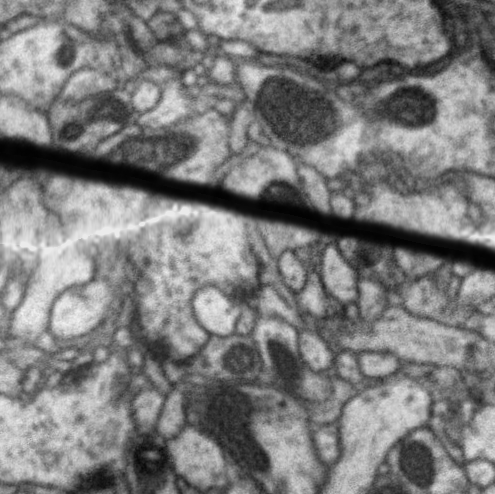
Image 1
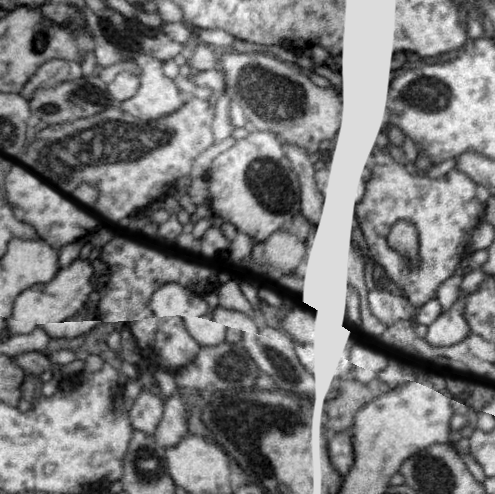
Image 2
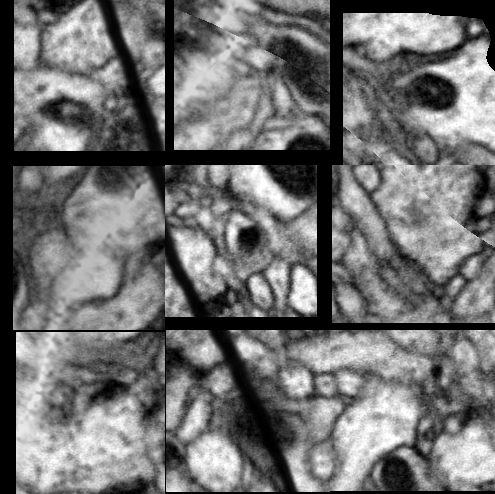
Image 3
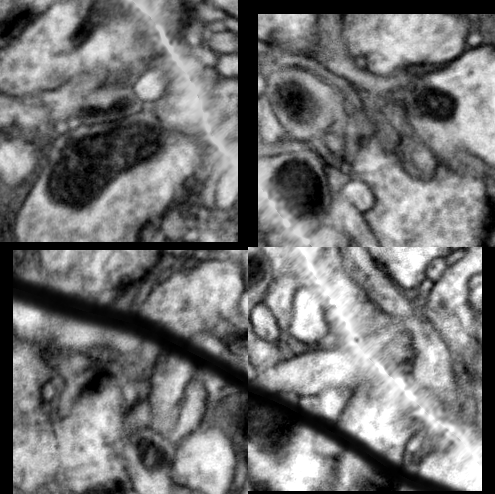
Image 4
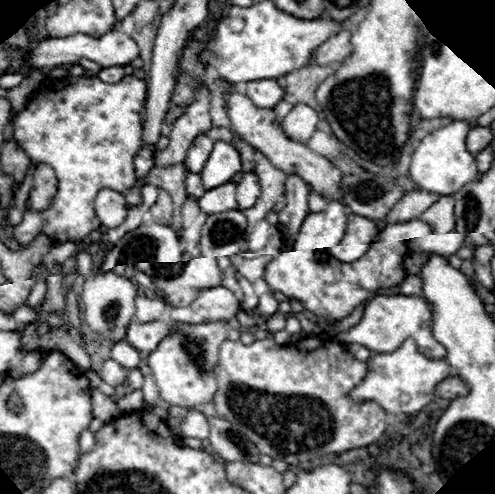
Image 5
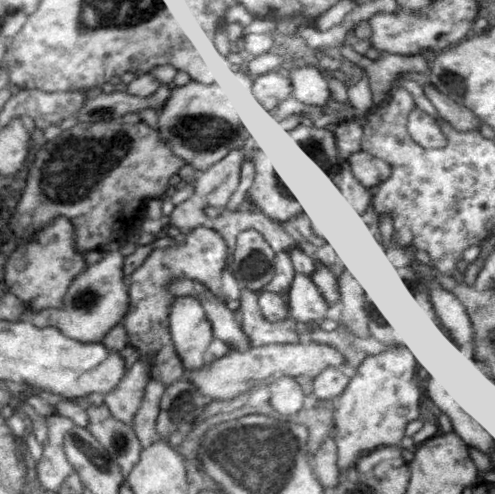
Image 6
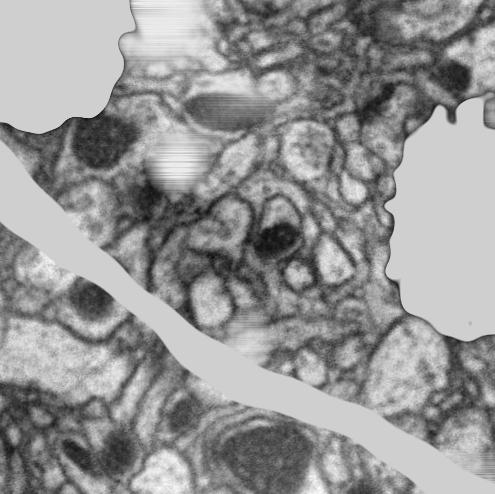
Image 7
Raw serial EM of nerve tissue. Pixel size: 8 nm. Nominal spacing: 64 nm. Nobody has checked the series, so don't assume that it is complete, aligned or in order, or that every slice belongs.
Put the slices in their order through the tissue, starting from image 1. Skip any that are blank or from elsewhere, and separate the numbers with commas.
1, 2, 3, 4, 5, 6, 7

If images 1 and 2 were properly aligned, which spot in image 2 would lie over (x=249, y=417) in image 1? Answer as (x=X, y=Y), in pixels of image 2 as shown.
(x=255, y=426)

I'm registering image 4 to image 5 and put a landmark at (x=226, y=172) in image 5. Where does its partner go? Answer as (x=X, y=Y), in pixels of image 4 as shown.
(x=295, y=316)

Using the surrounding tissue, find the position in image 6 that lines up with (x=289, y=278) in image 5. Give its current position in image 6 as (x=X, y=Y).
(x=198, y=252)

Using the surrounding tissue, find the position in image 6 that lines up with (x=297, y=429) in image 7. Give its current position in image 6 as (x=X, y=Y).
(x=293, y=428)

